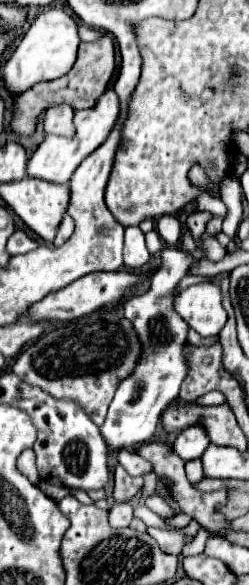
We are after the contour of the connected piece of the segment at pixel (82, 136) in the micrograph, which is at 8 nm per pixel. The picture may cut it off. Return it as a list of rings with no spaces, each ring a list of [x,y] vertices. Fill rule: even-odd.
[[[106,89],[104,95],[96,101],[94,107],[90,109],[80,109],[74,113],[74,127],[76,133],[74,137],[60,137],[60,135],[46,135],[46,139],[40,143],[36,153],[28,161],[28,175],[38,177],[44,181],[54,181],[54,183],[68,183],[76,167],[94,151],[100,147],[100,143],[106,141],[108,133],[112,131],[116,119],[118,119],[118,97],[112,89]]]

